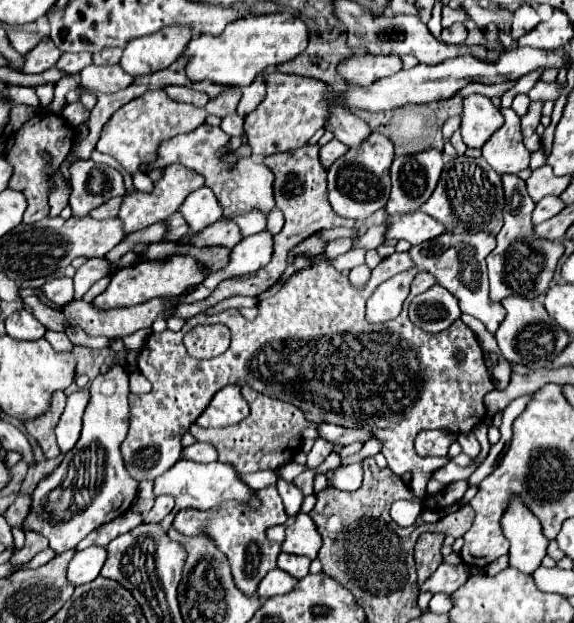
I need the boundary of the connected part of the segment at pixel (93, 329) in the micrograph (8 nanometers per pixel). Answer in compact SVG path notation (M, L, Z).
M150 299L148 303L126 309L100 311L84 300L73 300L62 312L70 325L80 327L92 337L124 337L150 327L156 317L174 307L174 303L178 303L178 299Z

